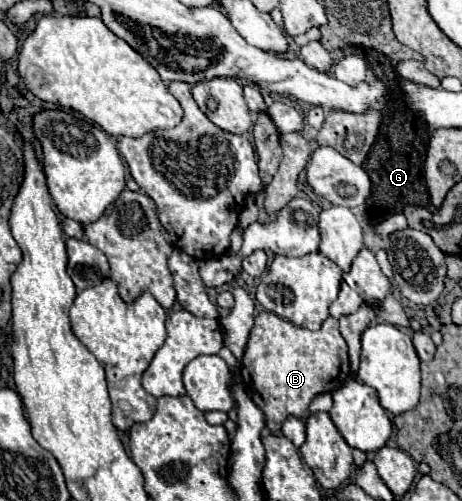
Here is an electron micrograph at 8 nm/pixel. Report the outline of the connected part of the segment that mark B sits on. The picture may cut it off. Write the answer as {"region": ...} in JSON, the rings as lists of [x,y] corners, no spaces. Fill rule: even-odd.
{"region":[[[260,312],[254,318],[250,338],[242,356],[240,376],[246,394],[264,412],[266,426],[272,434],[280,434],[280,426],[288,416],[306,420],[314,396],[338,390],[350,374],[348,346],[338,330],[338,320],[324,320],[322,328],[312,332],[296,326],[274,312]]]}

